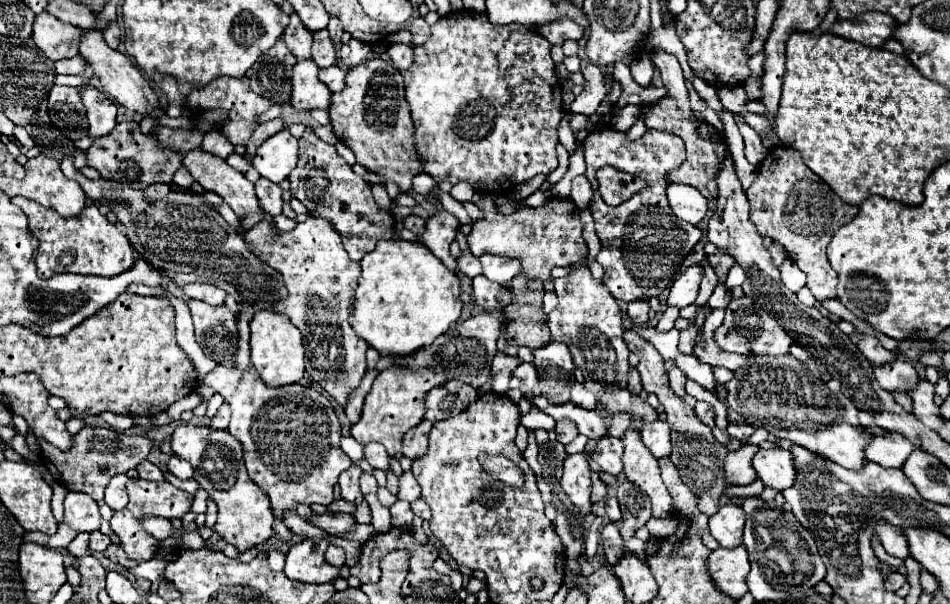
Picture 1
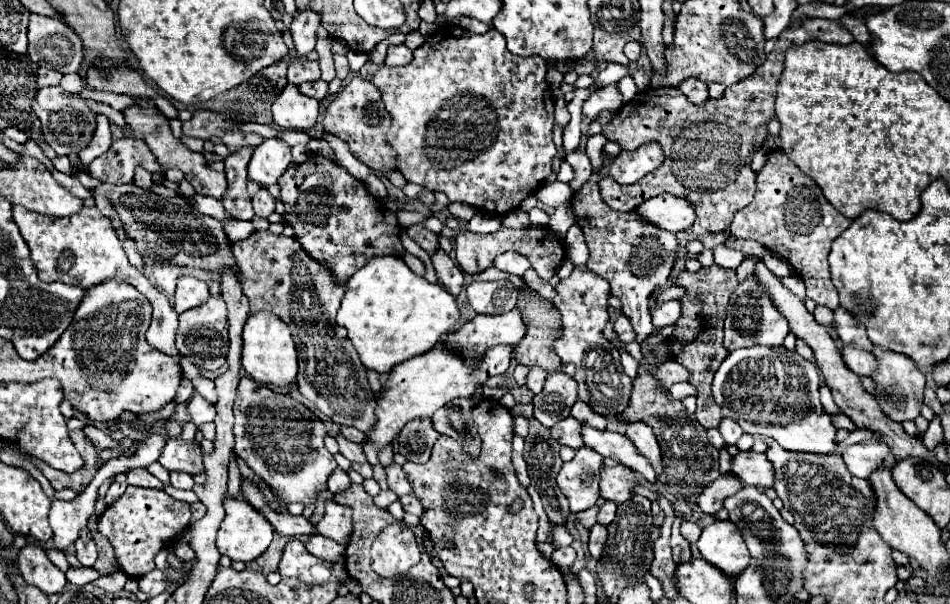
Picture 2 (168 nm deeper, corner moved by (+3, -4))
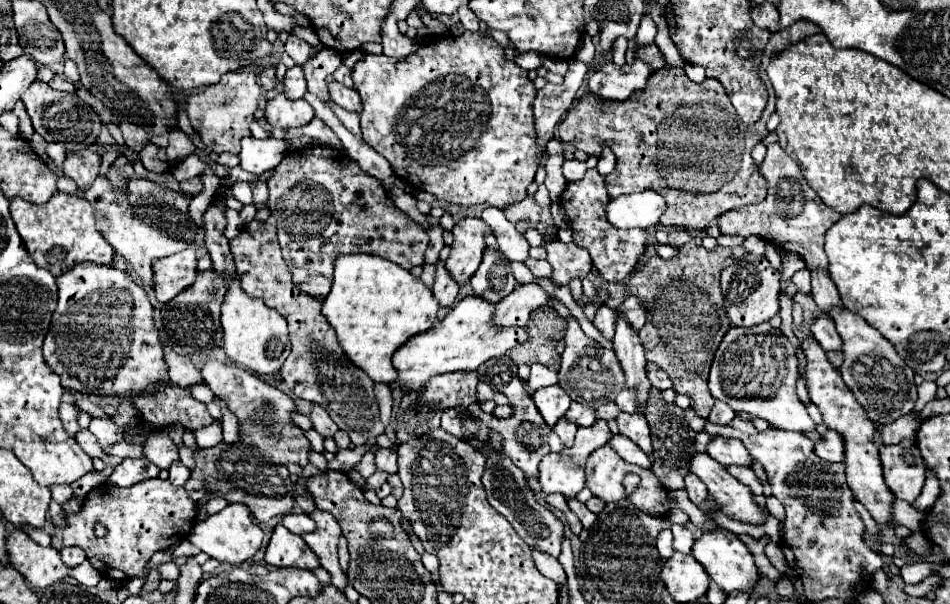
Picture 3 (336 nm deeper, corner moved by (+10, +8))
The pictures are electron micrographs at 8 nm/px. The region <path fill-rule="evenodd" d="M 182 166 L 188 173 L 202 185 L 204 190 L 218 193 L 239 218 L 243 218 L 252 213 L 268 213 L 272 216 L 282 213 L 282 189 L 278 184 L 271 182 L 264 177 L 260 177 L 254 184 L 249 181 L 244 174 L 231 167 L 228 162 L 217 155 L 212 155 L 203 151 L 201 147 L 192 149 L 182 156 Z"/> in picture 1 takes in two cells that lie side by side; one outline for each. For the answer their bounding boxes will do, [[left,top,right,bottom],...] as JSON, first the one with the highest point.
[[182,147,263,218],[254,177,282,216]]

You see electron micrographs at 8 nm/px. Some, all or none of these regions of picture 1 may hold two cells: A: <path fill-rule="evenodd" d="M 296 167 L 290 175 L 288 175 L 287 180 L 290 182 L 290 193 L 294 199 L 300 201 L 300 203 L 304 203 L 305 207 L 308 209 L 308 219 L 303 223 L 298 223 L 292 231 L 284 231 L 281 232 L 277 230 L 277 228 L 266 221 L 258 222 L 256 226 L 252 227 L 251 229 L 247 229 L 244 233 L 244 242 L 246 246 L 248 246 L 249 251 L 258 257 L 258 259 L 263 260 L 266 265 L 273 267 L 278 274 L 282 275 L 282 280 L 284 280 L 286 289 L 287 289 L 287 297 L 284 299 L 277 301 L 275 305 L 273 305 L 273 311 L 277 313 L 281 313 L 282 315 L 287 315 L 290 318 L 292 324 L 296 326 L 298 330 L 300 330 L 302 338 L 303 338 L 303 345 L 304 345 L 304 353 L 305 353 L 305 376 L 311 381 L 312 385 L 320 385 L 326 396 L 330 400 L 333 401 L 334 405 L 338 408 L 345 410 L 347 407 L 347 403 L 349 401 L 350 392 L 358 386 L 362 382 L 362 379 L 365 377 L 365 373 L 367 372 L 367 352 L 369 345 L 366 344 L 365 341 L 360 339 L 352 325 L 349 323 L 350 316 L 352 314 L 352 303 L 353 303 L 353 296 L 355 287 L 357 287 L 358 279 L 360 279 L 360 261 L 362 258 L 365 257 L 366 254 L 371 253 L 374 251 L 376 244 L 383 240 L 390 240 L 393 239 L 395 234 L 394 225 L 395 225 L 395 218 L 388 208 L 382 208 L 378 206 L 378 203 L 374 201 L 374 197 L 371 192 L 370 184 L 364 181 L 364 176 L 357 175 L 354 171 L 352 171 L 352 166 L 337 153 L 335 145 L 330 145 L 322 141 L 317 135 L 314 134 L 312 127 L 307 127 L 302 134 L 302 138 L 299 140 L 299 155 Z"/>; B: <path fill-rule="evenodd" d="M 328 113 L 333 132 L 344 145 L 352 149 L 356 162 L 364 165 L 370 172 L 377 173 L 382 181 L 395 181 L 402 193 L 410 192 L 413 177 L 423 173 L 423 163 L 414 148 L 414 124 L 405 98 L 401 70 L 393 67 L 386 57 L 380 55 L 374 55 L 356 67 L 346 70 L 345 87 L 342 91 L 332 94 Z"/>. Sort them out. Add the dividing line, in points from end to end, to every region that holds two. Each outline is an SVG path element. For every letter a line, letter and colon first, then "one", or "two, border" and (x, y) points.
A: two, border (309, 215), (325, 219), (341, 237), (341, 244), (347, 256), (358, 262)
B: one

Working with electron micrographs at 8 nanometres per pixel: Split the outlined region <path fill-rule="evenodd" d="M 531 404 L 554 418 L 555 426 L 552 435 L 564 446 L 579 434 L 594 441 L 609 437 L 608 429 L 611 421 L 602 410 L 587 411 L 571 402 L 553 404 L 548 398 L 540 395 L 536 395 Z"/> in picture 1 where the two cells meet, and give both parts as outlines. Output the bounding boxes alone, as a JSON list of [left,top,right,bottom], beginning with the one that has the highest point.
[[531,395,611,441],[552,418,579,446]]

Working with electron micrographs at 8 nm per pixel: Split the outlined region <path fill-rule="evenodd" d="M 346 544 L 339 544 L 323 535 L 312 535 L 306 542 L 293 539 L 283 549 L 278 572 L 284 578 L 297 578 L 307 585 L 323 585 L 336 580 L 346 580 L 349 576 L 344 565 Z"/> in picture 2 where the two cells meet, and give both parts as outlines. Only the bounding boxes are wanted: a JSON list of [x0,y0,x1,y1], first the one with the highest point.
[[306,535,346,563],[278,539,349,585]]

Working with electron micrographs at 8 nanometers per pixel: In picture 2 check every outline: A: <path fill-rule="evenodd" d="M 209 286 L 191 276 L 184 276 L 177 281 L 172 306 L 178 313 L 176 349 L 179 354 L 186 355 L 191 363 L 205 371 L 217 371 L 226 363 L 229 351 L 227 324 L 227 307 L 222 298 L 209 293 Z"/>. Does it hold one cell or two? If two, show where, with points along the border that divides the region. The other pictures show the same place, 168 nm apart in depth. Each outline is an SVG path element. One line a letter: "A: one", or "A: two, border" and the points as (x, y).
A: two, border (212, 296), (197, 306), (183, 310), (178, 314)

